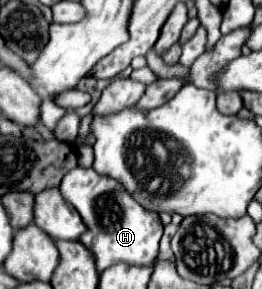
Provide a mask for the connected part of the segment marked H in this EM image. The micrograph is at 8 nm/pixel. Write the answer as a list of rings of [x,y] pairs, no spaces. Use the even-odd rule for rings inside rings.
[[[77,166],[69,174],[65,174],[59,188],[63,198],[75,206],[89,228],[89,232],[81,236],[81,242],[93,252],[99,272],[117,262],[151,264],[157,260],[159,240],[163,236],[161,218],[157,212],[139,206],[139,202],[133,200],[133,196],[121,186],[121,182],[97,174],[93,168]]]

